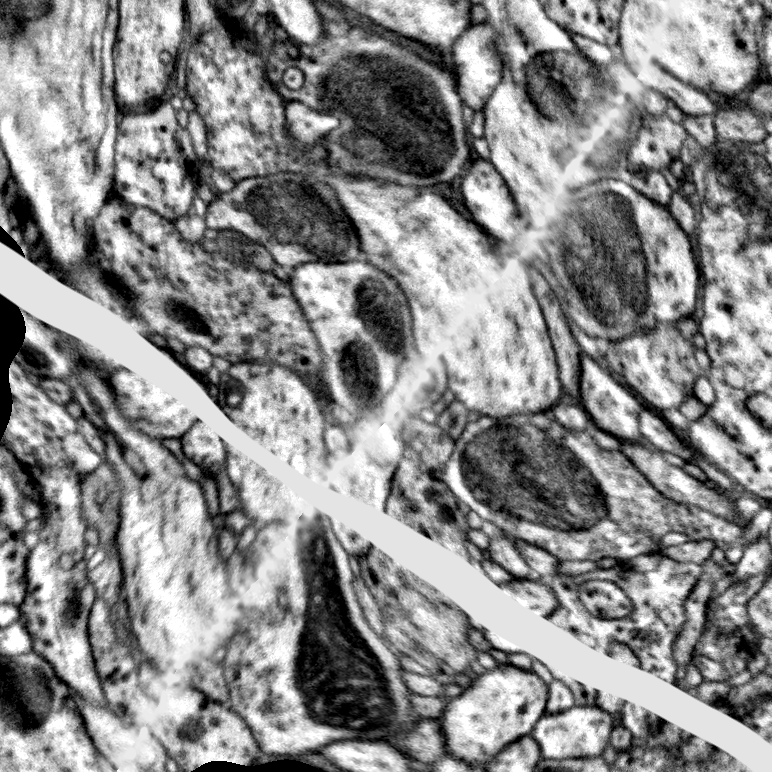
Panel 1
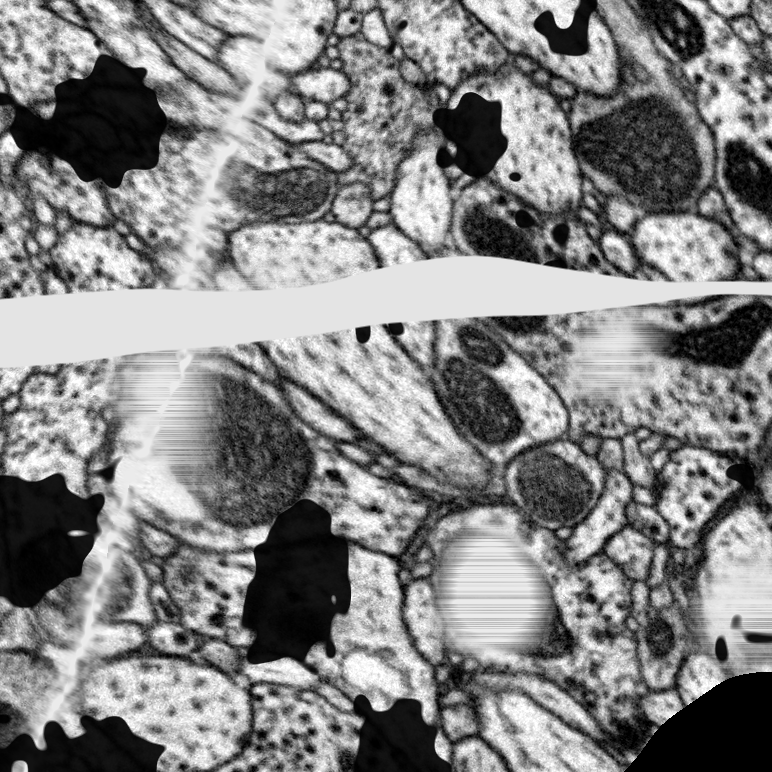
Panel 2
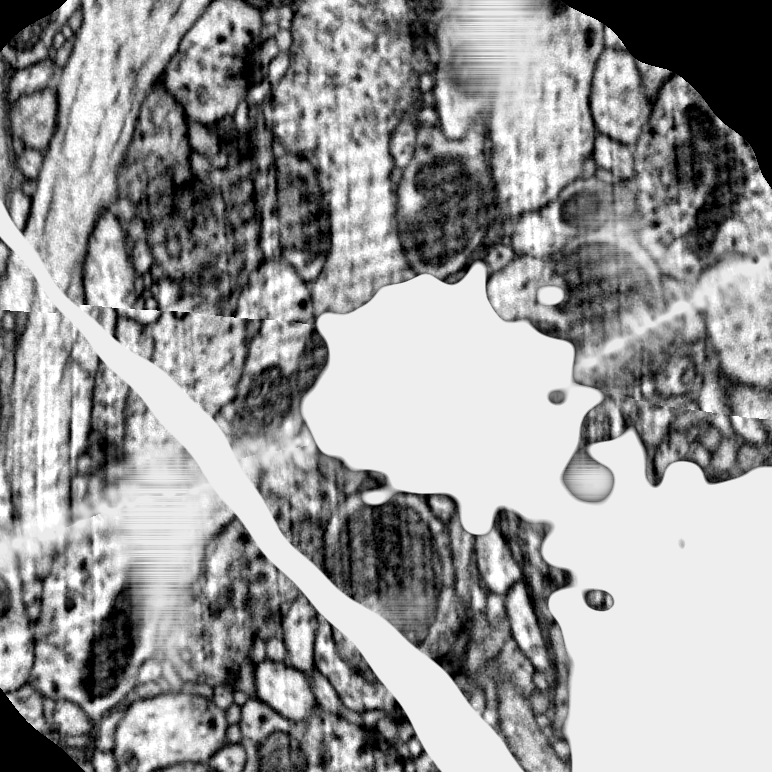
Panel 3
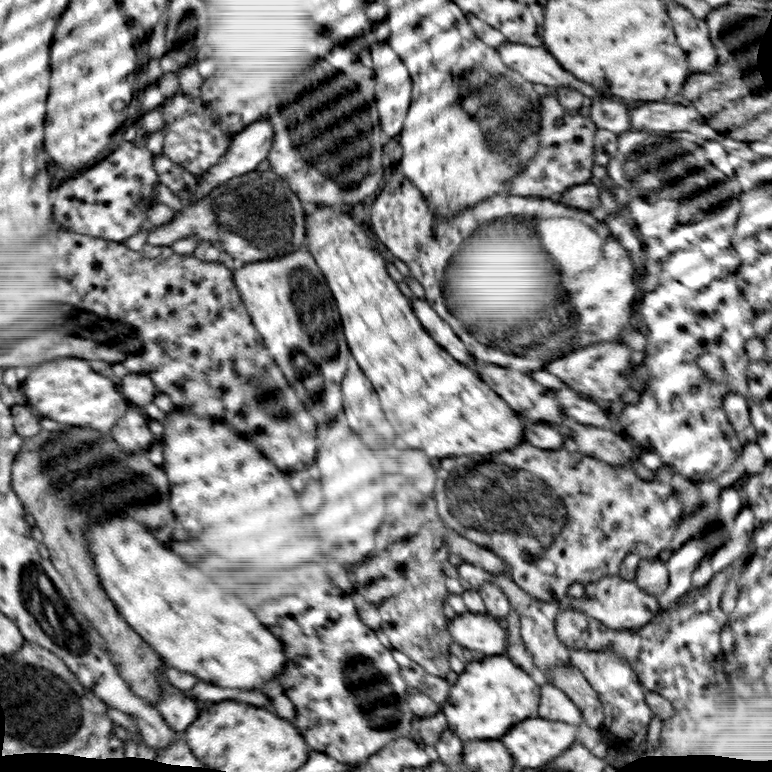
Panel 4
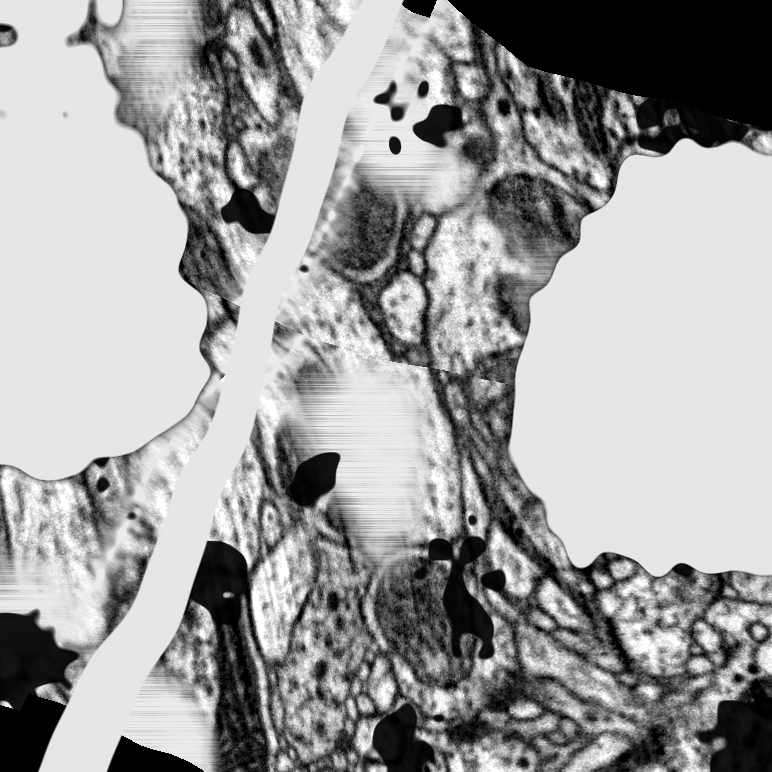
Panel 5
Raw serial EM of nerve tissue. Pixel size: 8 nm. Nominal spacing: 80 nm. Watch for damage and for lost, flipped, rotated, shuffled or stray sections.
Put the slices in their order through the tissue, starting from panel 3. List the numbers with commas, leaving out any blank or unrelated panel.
3, 5, 1, 4, 2

